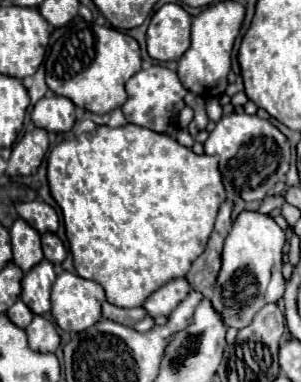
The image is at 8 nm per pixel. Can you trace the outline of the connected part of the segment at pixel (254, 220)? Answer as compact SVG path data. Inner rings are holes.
M241 211L237 215L225 239L223 267L211 299L213 307L223 315L227 327L247 327L263 305L275 303L283 297L285 281L281 275L281 257L285 241L285 231L269 215L259 211Z

